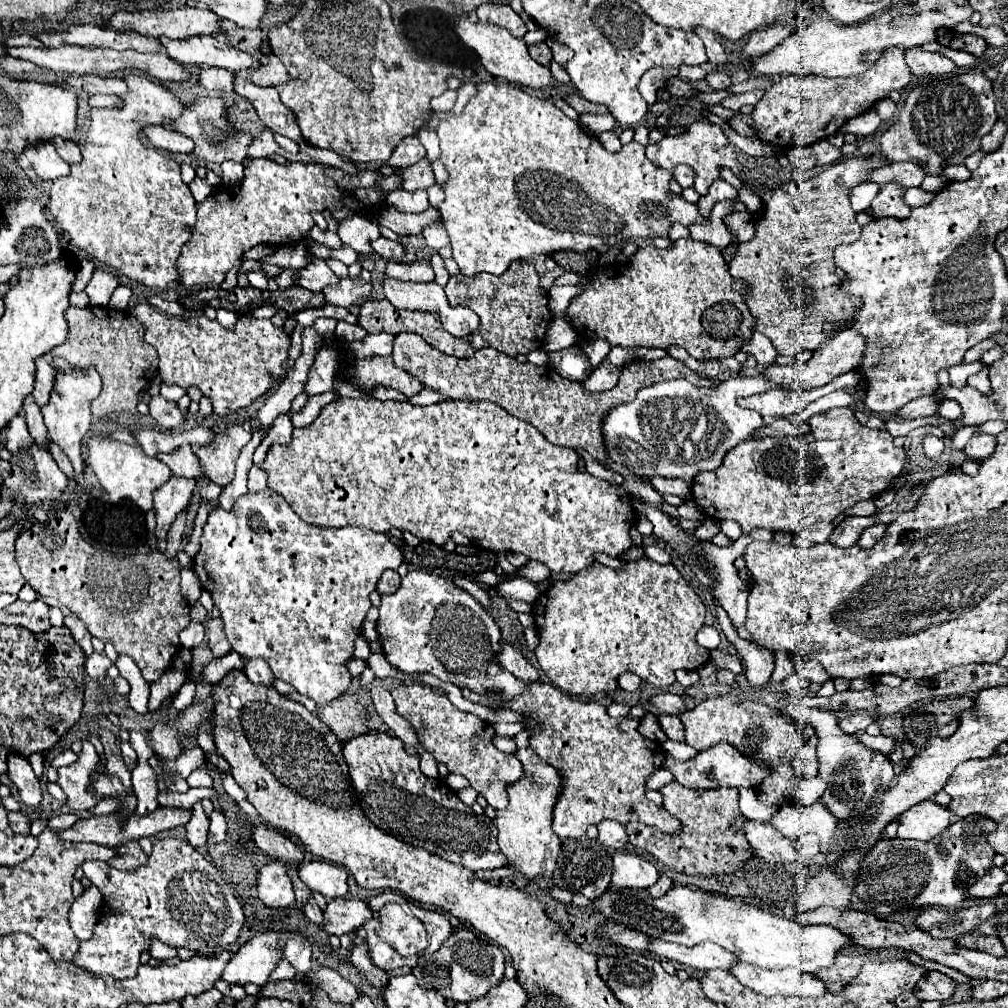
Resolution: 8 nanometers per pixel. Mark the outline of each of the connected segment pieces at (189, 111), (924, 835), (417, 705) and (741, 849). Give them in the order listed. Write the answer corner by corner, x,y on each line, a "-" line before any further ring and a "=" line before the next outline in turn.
205,97
205,99
197,99
189,105
185,105
185,111
181,113
179,119
175,121
165,121
167,129
179,131
187,137
191,137
195,141
195,149
193,149
193,157
205,161
205,163
223,163
225,159
233,159
233,161
243,161
247,155
247,145
253,141
251,135
245,133
237,133
229,123
227,123
227,115
225,115
225,103
223,99
217,97
=
923,801
899,815
897,837
929,841
951,823
951,811
933,801
=
399,685
391,689
397,711
411,721
417,737
421,737
425,751
429,751
439,763
447,765
449,773
459,773
469,779
471,787
487,799
493,809
505,809
509,805
507,787
521,779
523,765
509,753
499,751
493,745
495,729
487,721
471,713
463,713
453,707
445,693
439,693
427,685
=
669,783
661,787
663,793
663,807
683,821
681,835
661,835
657,829
651,829
643,823
629,823
627,835
629,843
653,855
659,863
669,865
671,869
679,869
685,875
733,875
735,871
743,869
747,861
753,859
753,849
745,839
743,825
749,821
739,811
739,791
729,787
699,791
687,789
681,783

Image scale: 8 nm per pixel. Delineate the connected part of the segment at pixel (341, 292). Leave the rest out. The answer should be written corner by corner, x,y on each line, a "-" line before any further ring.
345,277
345,279
339,281
339,285
323,289
323,293
325,293
327,303
331,303
331,305
351,307
351,305
357,305
357,303
363,303
369,297
371,283
363,281
361,277
359,279

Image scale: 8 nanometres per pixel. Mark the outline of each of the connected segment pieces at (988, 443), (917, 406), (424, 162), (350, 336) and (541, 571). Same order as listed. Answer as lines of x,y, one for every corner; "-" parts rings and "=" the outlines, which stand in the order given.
973,435
963,451
969,459
983,461
985,457
989,457
993,453
993,449
995,449
995,437
993,435
=
921,397
921,399
915,399
915,401
907,403
905,407
901,407
899,413
893,417
901,419
901,421
909,421
909,419
933,415
933,413
937,413
937,409
939,409
939,405
937,405
935,397
=
421,159
419,163
405,167
397,173
403,177
403,189
407,189
407,191
429,189
431,185
435,185
435,173
433,173
429,159
=
338,321
335,335
342,342
353,342
355,339
363,339
367,335
367,331
361,327
361,325
351,325
351,323
345,323
345,321
=
527,561
523,567
519,567
517,569
517,577
521,577
521,579
527,579
527,581
533,581
533,583
539,583
539,581
545,581
545,579
549,579
549,569
543,565
543,563
539,563
539,561

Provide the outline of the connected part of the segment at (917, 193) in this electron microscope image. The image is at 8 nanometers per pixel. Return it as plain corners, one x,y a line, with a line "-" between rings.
917,187
917,189
907,189
905,195
903,195
903,201
909,207
919,207
919,205
931,201
931,197
933,197
933,193
927,193
927,191
923,191
923,189

